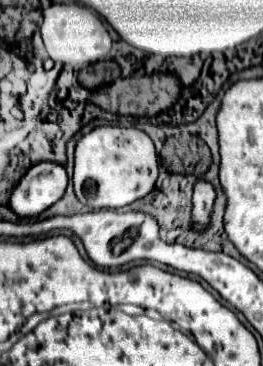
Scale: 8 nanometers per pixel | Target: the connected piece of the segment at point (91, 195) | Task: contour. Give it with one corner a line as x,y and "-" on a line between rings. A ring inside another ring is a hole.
97,126
85,132
75,146
75,196
91,210
123,208
139,198
145,198
155,188
159,166
159,156
147,132
139,128

